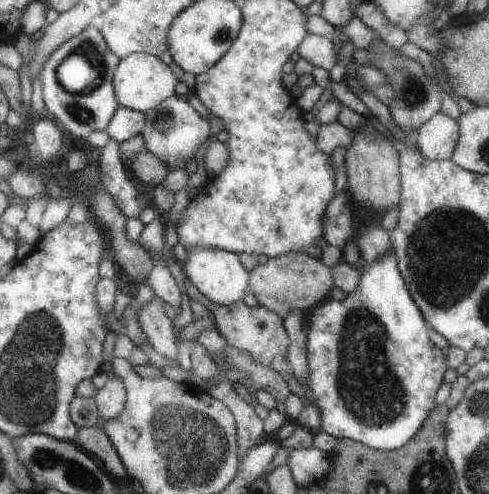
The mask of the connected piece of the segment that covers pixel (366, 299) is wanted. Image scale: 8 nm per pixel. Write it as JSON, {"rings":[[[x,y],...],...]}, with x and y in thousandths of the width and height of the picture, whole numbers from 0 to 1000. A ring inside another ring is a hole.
{"rings":[[[800,502],[789,514],[783,514],[773,526],[755,536],[734,536],[736,567],[722,593],[712,593],[708,605],[685,609],[671,601],[650,615],[638,628],[626,634],[624,672],[628,676],[626,709],[628,733],[634,753],[630,773],[618,779],[624,789],[630,812],[638,812],[656,830],[656,864],[663,872],[685,885],[703,885],[728,895],[738,895],[751,905],[775,913],[800,913],[818,907],[830,899],[863,866],[865,854],[879,838],[879,832],[894,820],[892,802],[904,789],[908,777],[908,753],[914,749],[914,729],[910,711],[892,702],[879,690],[879,664],[871,656],[873,648],[865,642],[855,617],[847,611],[832,575],[826,571],[818,549],[814,547],[812,522]]]}

